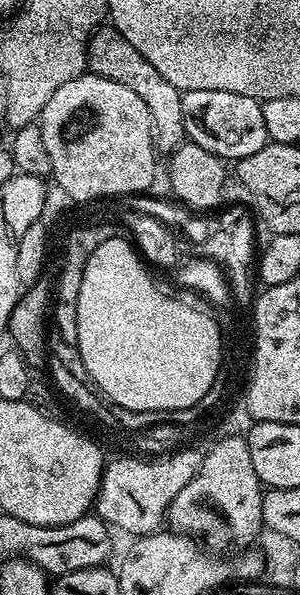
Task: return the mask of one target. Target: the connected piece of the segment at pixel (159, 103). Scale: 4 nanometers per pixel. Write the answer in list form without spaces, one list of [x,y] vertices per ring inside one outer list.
[[[103,24],[90,35],[90,42],[86,45],[86,65],[89,73],[126,85],[132,92],[136,92],[136,96],[140,96],[140,100],[144,100],[144,104],[148,104],[161,149],[163,146],[166,152],[172,152],[187,141],[183,91],[168,84],[168,80],[164,80],[164,76],[160,76],[160,72],[156,72],[156,68],[152,68],[152,64],[148,64],[148,60],[144,60],[144,56],[140,56],[140,52],[136,52],[136,48],[132,48],[132,44],[128,44],[128,40],[124,40],[124,36],[120,36],[120,32],[113,26]]]

